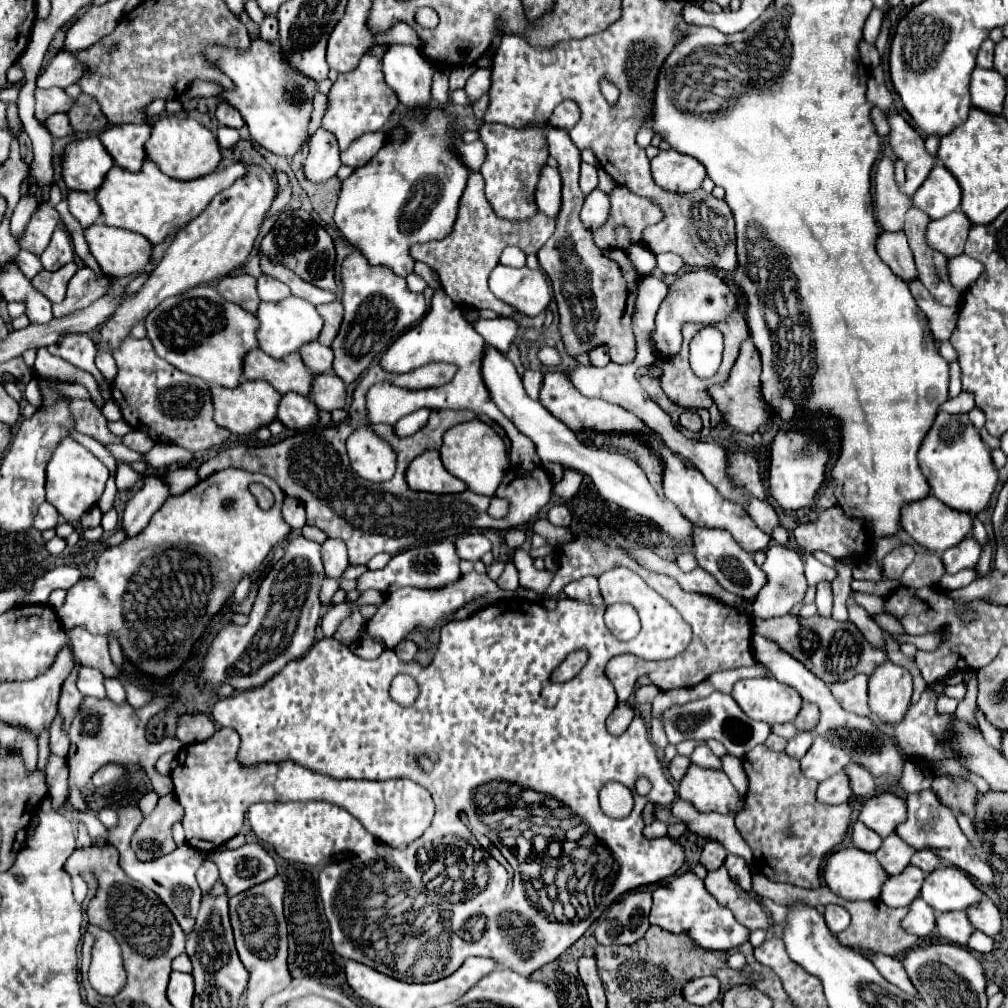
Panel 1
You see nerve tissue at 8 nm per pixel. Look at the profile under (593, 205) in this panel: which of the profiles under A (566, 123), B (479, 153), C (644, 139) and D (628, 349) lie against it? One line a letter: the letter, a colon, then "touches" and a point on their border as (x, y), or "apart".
A: apart
B: apart
C: apart
D: touches (580, 219)

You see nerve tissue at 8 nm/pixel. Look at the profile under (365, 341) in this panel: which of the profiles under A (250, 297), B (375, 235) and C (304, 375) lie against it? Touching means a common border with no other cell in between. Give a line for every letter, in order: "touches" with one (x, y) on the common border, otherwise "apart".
A: apart
B: touches (379, 264)
C: apart

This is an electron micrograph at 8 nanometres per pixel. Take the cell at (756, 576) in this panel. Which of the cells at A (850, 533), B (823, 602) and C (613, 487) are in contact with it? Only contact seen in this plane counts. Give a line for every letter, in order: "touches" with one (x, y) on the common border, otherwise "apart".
A: apart
B: apart
C: touches (693, 537)

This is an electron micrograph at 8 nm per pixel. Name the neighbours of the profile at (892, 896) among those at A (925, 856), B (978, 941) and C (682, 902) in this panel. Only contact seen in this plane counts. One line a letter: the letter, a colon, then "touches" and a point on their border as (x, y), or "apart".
A: touches (920, 868)
B: apart
C: apart

